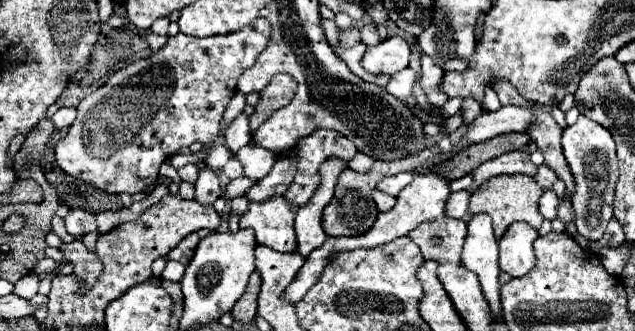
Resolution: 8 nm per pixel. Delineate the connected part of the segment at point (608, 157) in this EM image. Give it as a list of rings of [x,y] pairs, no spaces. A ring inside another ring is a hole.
[[[579,116],[579,120],[573,126],[567,126],[563,130],[563,154],[571,166],[571,172],[575,176],[575,194],[571,198],[575,214],[577,214],[577,232],[589,240],[601,240],[605,226],[609,218],[613,216],[613,192],[617,182],[617,154],[615,154],[615,142],[607,128],[601,124]]]

